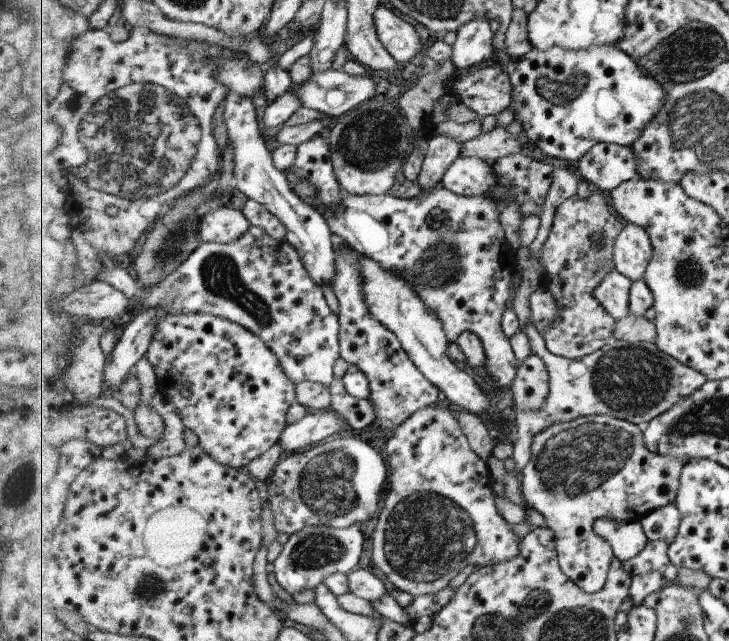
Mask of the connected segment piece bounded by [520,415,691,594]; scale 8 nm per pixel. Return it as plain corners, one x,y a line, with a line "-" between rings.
609,415
584,416
554,424
534,438
530,461
520,474
521,490
526,504
541,513
546,526
555,533
564,573
584,591
595,594
606,585
616,559
609,541
596,534
597,520
642,521
654,510
675,503
681,488
682,470
689,460
691,456
672,459
649,450
644,432
635,423

